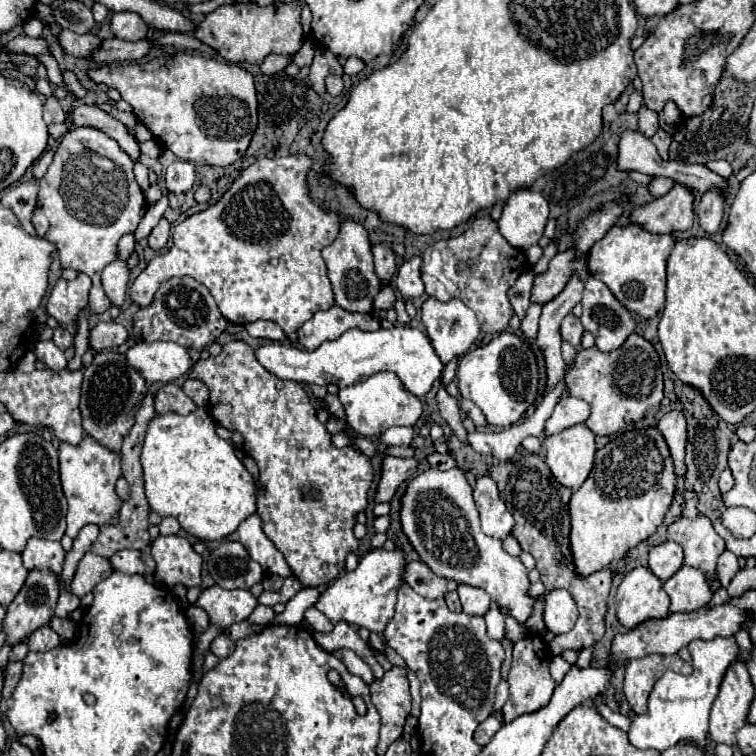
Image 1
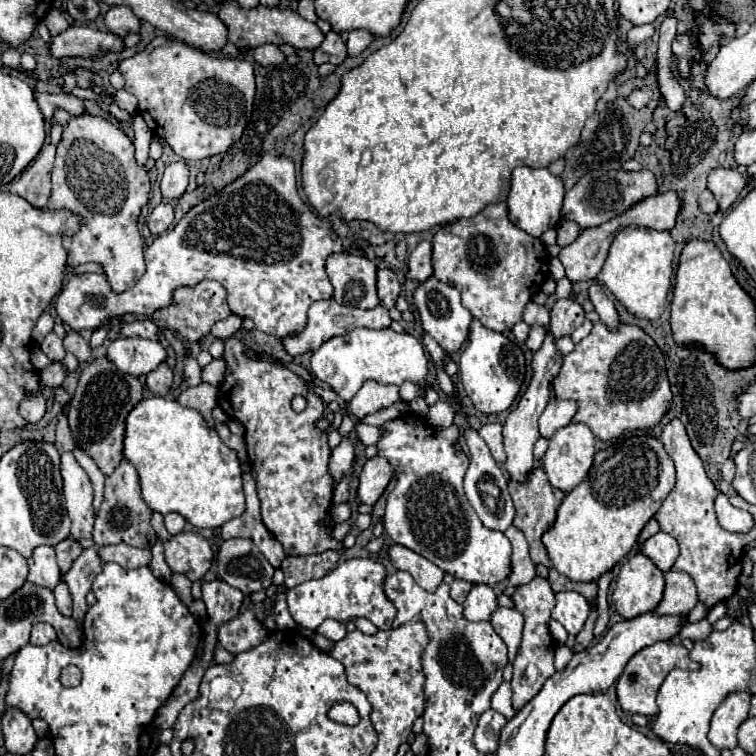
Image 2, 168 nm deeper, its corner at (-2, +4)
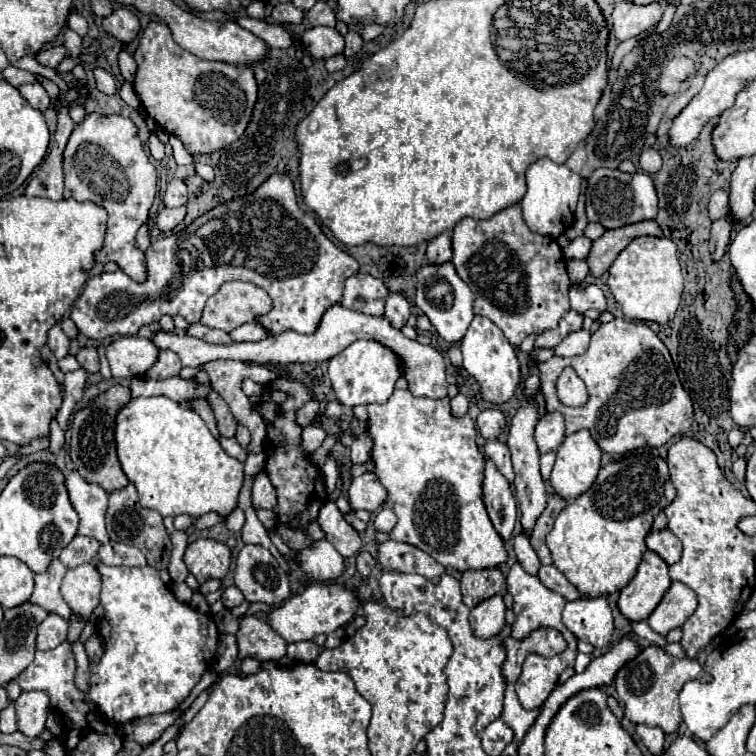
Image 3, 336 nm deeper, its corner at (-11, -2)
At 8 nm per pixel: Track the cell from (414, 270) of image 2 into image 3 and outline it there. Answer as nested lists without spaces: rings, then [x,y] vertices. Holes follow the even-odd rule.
[[[440,234],[428,244],[426,260],[428,262],[450,262],[452,260],[452,244],[450,244],[448,234]]]

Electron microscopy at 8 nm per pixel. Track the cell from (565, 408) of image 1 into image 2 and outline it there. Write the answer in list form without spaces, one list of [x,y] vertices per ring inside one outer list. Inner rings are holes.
[[[551,398],[543,414],[539,416],[539,434],[551,438],[559,428],[567,426],[573,420],[577,404],[573,400],[555,400]]]

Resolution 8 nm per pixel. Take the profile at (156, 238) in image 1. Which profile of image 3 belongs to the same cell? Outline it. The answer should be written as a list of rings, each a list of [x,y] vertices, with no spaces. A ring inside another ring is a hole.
[[[180,206],[180,208],[164,208],[164,210],[160,210],[160,214],[156,218],[156,224],[158,224],[158,228],[162,232],[168,234],[184,220],[184,216],[186,216],[186,208],[184,206]]]

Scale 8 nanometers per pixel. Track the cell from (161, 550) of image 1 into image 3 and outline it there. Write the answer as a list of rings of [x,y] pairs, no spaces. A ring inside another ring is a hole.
[[[198,538],[188,544],[184,554],[184,564],[188,572],[196,576],[198,584],[204,584],[210,578],[224,578],[230,570],[230,560],[230,548],[210,538]]]

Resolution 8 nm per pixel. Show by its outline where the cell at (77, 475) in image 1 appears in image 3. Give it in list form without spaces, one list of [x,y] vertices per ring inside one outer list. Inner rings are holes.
[[[76,468],[66,476],[66,488],[70,494],[70,502],[76,508],[80,516],[78,534],[96,538],[98,542],[108,542],[108,532],[104,526],[104,514],[106,514],[106,502],[108,492],[102,490],[96,484],[84,482],[80,474],[76,474]]]

